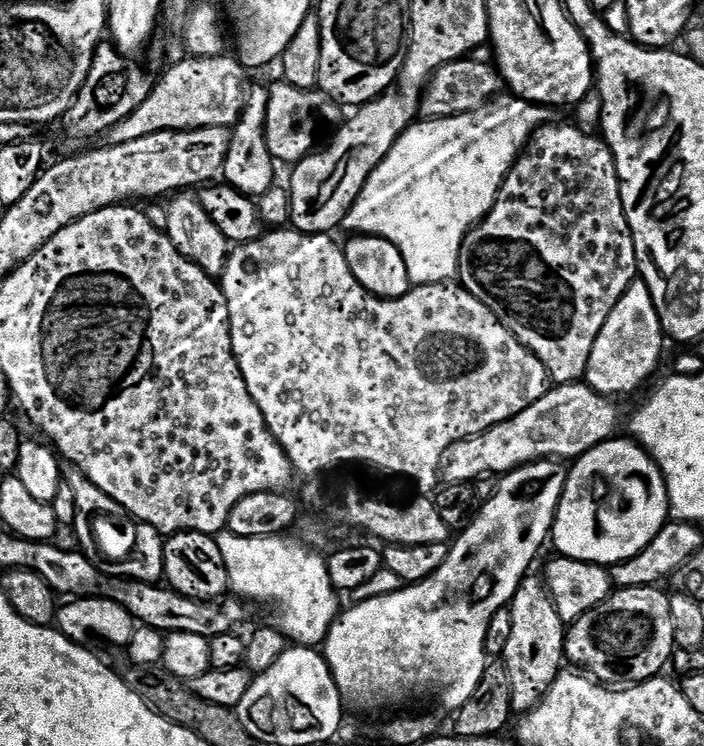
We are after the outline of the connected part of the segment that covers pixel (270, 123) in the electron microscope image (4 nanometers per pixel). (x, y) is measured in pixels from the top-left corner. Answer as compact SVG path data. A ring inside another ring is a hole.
M285 82L268 88L266 144L276 162L295 166L317 151L320 139L331 137L345 123L346 112L332 97L316 88L299 89ZM344 111L344 112L343 112Z

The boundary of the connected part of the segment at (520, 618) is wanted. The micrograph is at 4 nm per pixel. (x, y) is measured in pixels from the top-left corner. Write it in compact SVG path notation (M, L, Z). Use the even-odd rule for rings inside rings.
M529 574L518 586L510 605L511 629L510 638L506 641L502 662L510 674L510 690L512 691L513 713L523 714L529 712L542 697L550 690L566 664L564 654L564 638L566 625L562 618L558 618L558 610L548 593L548 585L539 575Z

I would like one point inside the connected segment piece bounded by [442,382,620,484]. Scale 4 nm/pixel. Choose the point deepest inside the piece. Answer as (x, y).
(571, 418)

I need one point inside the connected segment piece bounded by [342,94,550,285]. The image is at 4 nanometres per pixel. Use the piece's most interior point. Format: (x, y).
(442, 176)

